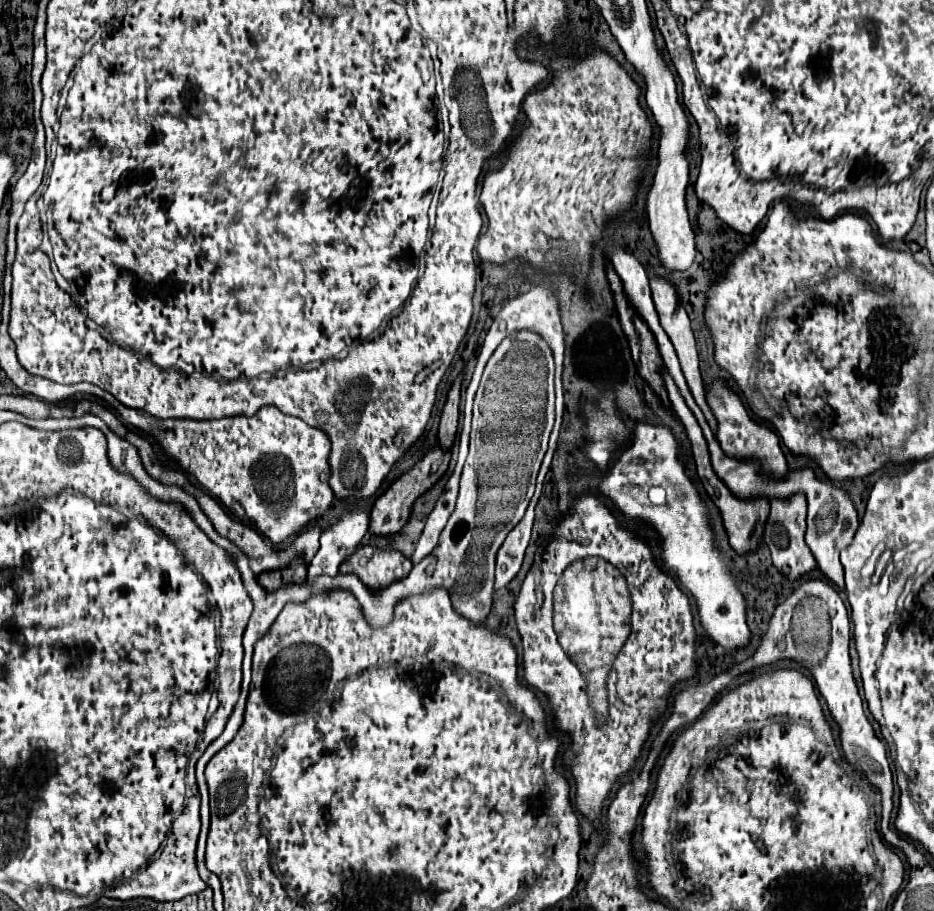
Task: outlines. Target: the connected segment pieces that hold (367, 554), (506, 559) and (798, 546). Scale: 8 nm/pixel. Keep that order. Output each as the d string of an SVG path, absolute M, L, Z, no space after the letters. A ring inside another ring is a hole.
M365 545L365 547L357 547L347 557L347 561L341 563L339 571L357 573L357 577L361 577L361 581L365 581L365 585L369 585L371 589L371 587L389 585L389 581L397 581L405 577L405 573L409 573L411 567L413 567L411 561L399 551ZM399 567L403 573L397 573Z
M533 505L527 509L525 517L519 521L519 529L513 529L509 537L505 539L505 545L501 545L496 555L495 590L501 589L519 573L525 549L529 545L531 527L533 527Z
M799 491L799 493L789 495L787 499L777 499L777 497L771 499L771 511L769 511L769 517L767 517L767 523L765 523L763 539L765 539L765 543L771 549L773 565L783 575L787 575L789 579L797 579L803 573L809 573L817 565L815 557L813 557L811 549L809 549L809 545L805 543L805 529L807 529L805 517L807 517L807 499L805 499L805 493Z

